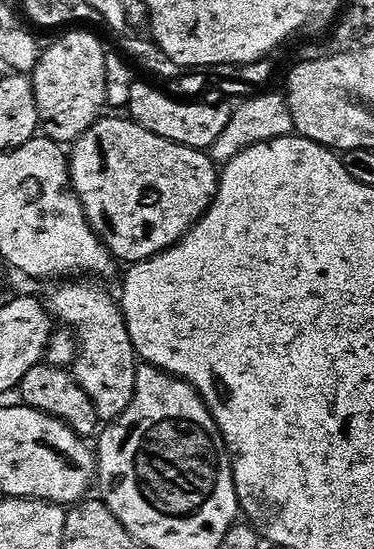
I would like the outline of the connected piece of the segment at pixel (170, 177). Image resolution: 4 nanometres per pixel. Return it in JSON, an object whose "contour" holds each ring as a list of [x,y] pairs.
{"contour":[[[130,118],[124,120],[96,119],[82,133],[83,136],[69,152],[71,185],[83,203],[88,221],[96,233],[105,235],[105,243],[116,257],[130,262],[152,260],[159,252],[166,252],[179,243],[199,217],[207,211],[219,191],[220,173],[206,156],[206,151],[186,143],[174,144],[159,132],[150,132]]]}

